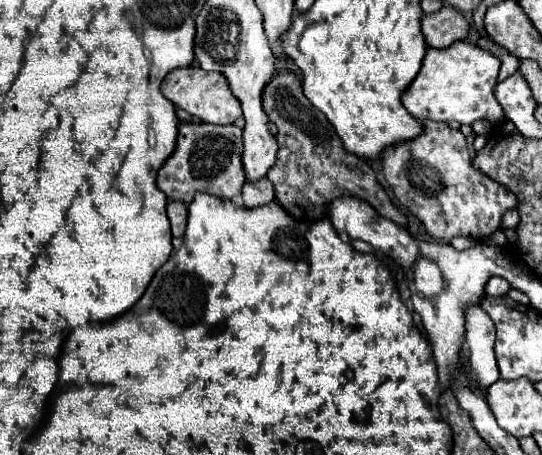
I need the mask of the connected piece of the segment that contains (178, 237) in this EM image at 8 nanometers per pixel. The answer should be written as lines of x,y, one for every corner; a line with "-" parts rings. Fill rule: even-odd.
169,201
167,205
167,215
169,215
169,221
171,221
171,231
173,231
173,247
175,251
181,247
183,243
183,233
185,233
185,227
187,227
187,217
189,217
189,211
187,211
187,203
185,201

